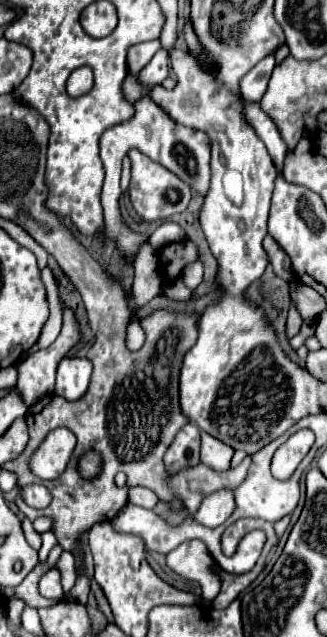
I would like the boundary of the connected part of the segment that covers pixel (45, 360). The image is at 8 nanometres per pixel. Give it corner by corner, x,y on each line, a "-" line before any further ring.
65,307
63,331
57,341
47,347
31,353
18,366
16,388
23,399
39,400
53,391
57,363
67,355
67,351
79,341
79,325
69,307

